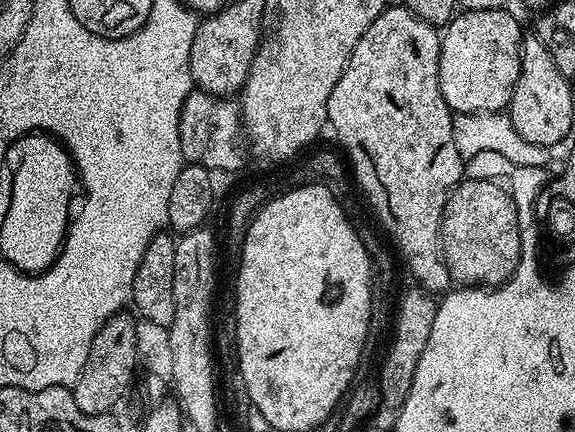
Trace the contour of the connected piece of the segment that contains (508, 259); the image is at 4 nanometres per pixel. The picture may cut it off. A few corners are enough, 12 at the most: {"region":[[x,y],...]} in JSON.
{"region":[[465,178],[439,238],[451,280],[497,287],[522,258],[514,197]]}

